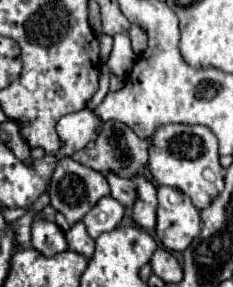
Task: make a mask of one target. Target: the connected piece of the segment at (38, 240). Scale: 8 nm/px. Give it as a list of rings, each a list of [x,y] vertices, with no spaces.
[[[39,218],[33,220],[31,244],[43,256],[55,256],[55,254],[67,250],[63,230],[53,220],[39,220]]]

